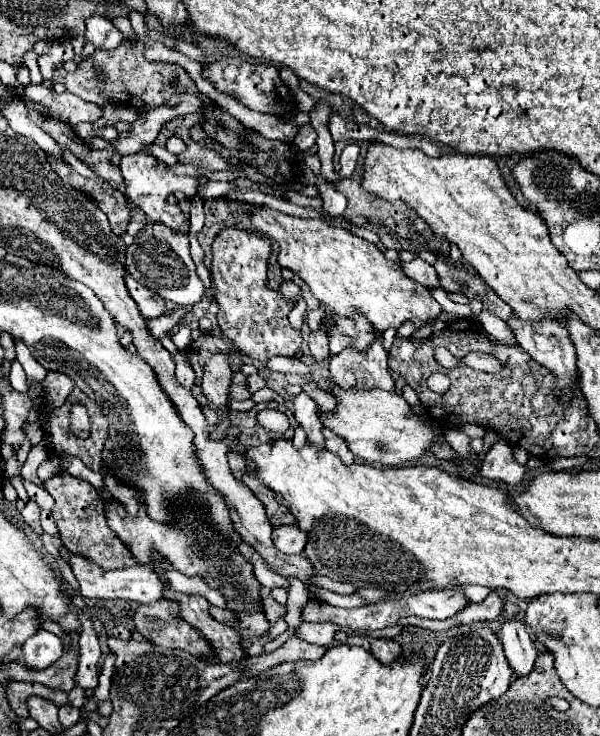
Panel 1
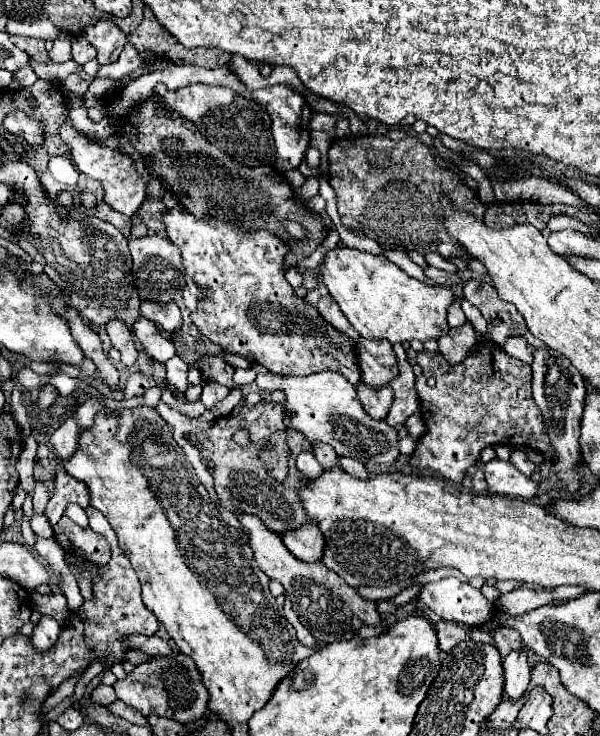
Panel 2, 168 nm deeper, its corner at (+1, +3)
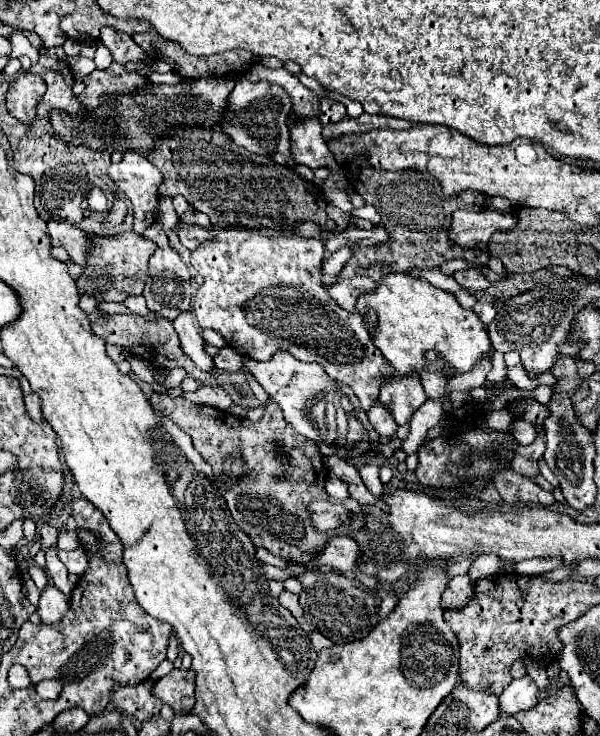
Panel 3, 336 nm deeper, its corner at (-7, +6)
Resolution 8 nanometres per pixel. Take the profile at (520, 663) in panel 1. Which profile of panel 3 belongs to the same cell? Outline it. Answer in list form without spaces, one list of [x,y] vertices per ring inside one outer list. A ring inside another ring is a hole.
[[[531,676],[513,680],[505,688],[505,692],[499,696],[499,708],[501,708],[501,712],[505,712],[509,716],[523,712],[523,710],[529,710],[539,702],[537,692],[539,692],[537,684]]]

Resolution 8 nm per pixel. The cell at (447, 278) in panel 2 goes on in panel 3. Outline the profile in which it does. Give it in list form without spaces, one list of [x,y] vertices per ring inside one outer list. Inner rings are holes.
[[[475,268],[471,270],[463,270],[463,272],[455,272],[453,278],[463,286],[463,288],[469,288],[469,290],[487,290],[491,286],[491,282]]]

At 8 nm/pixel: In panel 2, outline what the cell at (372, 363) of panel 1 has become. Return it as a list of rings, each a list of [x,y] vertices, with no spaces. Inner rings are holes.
[[[361,381],[357,385],[357,389],[361,391],[359,399],[361,399],[365,411],[373,419],[383,419],[391,407],[391,403],[393,403],[393,389],[391,387],[379,387],[379,391],[373,391],[371,387],[365,387],[365,383],[361,383]]]

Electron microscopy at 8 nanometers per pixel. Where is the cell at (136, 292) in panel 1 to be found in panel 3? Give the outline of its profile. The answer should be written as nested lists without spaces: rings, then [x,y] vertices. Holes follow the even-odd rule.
[[[183,312],[177,320],[173,320],[173,326],[175,326],[175,332],[179,334],[181,350],[195,362],[195,366],[203,372],[215,370],[213,358],[205,352],[205,340],[199,334],[199,326],[197,326],[193,314]]]

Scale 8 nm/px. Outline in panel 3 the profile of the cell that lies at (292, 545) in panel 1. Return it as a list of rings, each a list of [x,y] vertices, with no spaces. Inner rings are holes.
[[[333,538],[325,550],[315,556],[315,564],[327,564],[331,568],[337,568],[341,572],[357,570],[357,564],[361,564],[361,552],[357,550],[357,542],[353,538]]]

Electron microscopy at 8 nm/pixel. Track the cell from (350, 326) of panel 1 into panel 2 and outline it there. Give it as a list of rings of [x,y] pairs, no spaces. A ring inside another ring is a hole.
[[[355,339],[357,367],[361,369],[363,383],[371,387],[387,385],[397,375],[397,359],[391,343],[373,343],[373,339]]]

